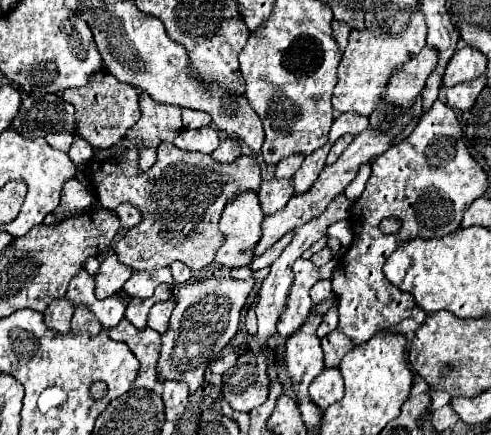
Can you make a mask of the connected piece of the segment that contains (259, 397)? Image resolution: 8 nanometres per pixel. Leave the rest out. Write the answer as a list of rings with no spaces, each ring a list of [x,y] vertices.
[[[245,351],[237,359],[237,365],[231,367],[223,375],[223,397],[229,401],[229,405],[235,411],[249,413],[253,407],[259,407],[267,399],[267,395],[269,395],[269,383],[271,383],[267,367],[269,367],[269,355],[267,355],[267,351],[259,351],[257,355],[253,351]]]

